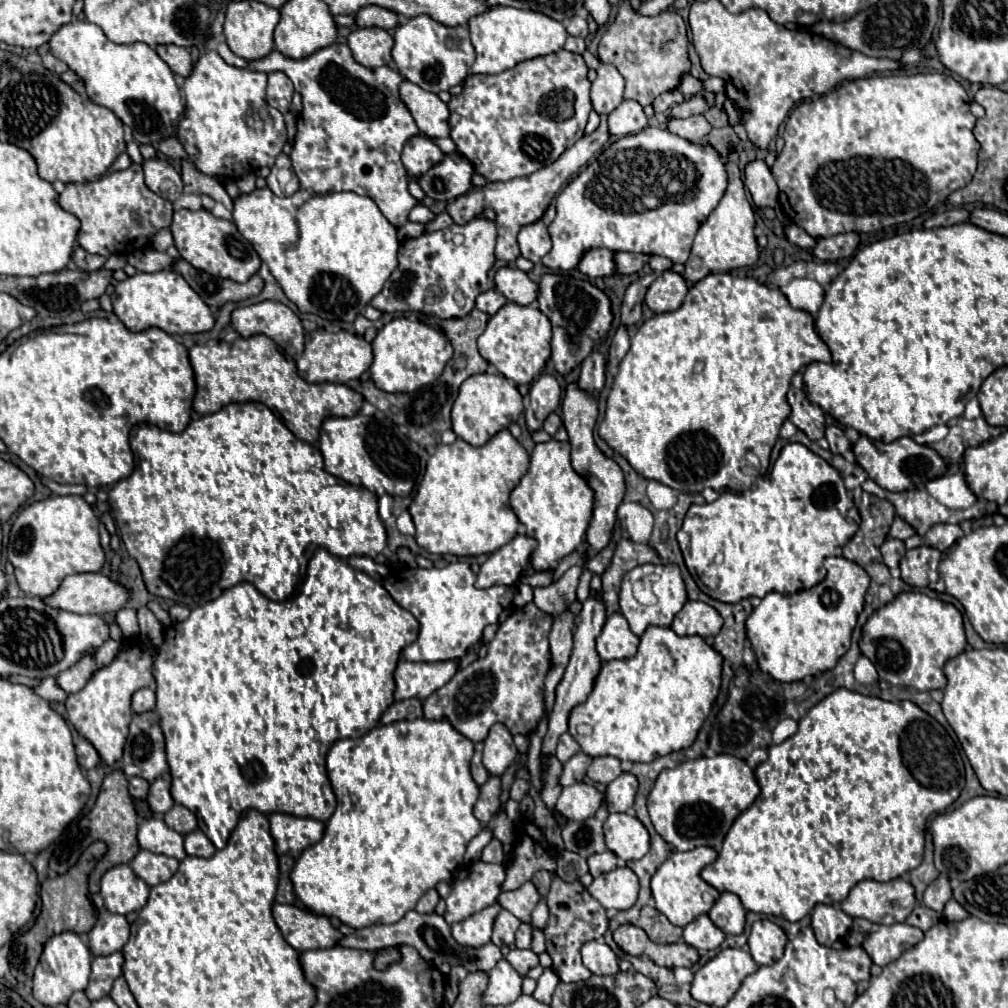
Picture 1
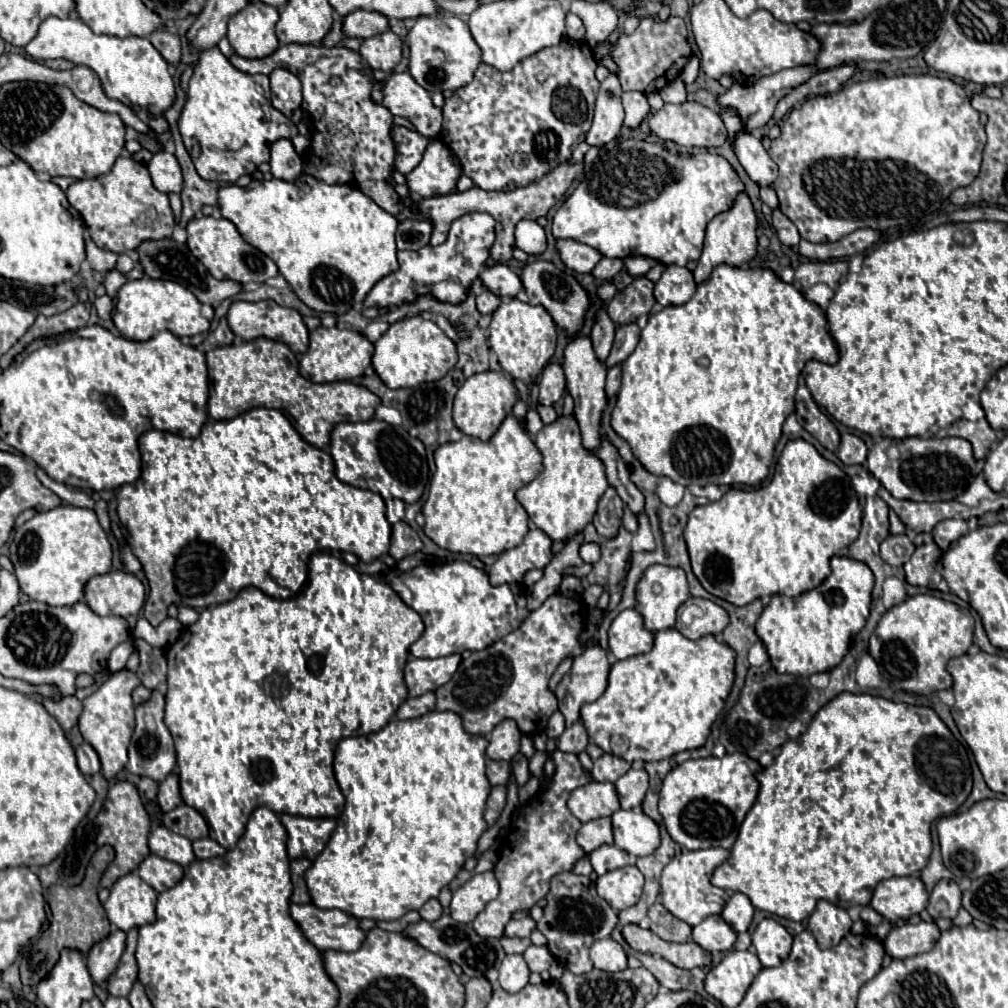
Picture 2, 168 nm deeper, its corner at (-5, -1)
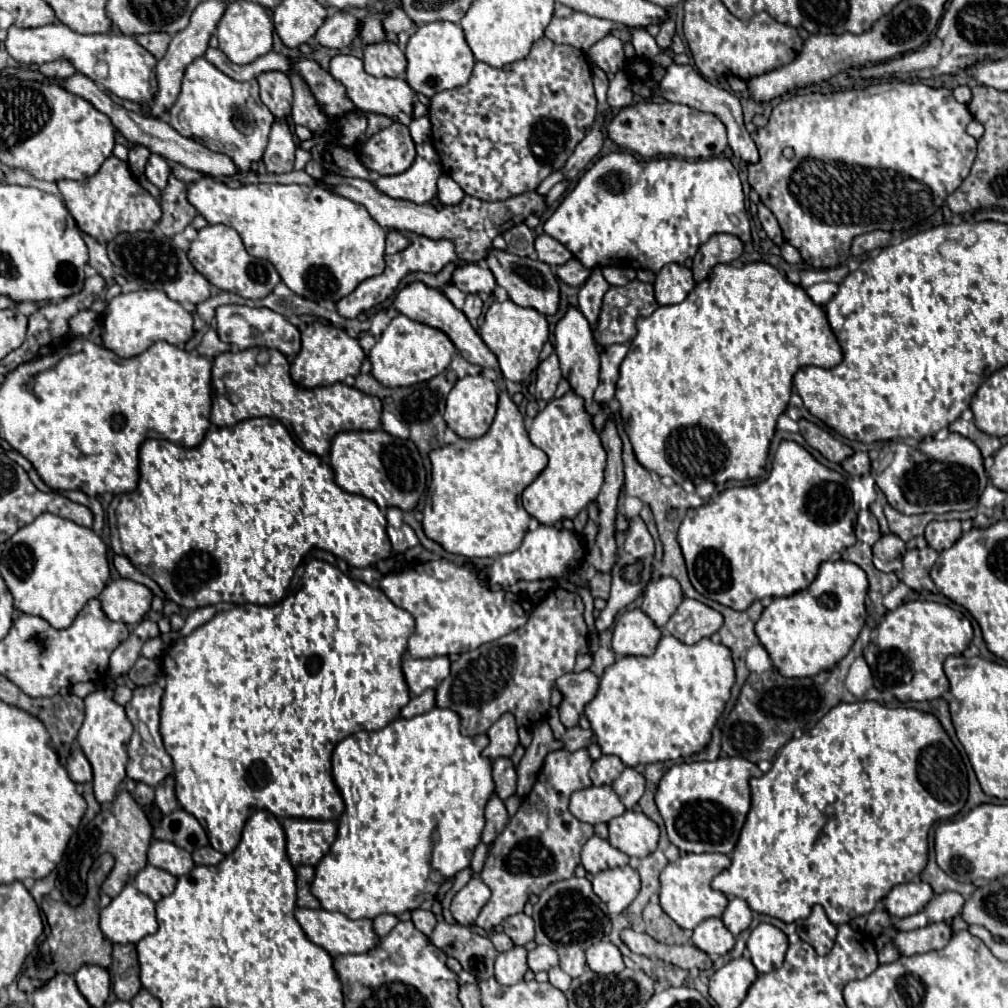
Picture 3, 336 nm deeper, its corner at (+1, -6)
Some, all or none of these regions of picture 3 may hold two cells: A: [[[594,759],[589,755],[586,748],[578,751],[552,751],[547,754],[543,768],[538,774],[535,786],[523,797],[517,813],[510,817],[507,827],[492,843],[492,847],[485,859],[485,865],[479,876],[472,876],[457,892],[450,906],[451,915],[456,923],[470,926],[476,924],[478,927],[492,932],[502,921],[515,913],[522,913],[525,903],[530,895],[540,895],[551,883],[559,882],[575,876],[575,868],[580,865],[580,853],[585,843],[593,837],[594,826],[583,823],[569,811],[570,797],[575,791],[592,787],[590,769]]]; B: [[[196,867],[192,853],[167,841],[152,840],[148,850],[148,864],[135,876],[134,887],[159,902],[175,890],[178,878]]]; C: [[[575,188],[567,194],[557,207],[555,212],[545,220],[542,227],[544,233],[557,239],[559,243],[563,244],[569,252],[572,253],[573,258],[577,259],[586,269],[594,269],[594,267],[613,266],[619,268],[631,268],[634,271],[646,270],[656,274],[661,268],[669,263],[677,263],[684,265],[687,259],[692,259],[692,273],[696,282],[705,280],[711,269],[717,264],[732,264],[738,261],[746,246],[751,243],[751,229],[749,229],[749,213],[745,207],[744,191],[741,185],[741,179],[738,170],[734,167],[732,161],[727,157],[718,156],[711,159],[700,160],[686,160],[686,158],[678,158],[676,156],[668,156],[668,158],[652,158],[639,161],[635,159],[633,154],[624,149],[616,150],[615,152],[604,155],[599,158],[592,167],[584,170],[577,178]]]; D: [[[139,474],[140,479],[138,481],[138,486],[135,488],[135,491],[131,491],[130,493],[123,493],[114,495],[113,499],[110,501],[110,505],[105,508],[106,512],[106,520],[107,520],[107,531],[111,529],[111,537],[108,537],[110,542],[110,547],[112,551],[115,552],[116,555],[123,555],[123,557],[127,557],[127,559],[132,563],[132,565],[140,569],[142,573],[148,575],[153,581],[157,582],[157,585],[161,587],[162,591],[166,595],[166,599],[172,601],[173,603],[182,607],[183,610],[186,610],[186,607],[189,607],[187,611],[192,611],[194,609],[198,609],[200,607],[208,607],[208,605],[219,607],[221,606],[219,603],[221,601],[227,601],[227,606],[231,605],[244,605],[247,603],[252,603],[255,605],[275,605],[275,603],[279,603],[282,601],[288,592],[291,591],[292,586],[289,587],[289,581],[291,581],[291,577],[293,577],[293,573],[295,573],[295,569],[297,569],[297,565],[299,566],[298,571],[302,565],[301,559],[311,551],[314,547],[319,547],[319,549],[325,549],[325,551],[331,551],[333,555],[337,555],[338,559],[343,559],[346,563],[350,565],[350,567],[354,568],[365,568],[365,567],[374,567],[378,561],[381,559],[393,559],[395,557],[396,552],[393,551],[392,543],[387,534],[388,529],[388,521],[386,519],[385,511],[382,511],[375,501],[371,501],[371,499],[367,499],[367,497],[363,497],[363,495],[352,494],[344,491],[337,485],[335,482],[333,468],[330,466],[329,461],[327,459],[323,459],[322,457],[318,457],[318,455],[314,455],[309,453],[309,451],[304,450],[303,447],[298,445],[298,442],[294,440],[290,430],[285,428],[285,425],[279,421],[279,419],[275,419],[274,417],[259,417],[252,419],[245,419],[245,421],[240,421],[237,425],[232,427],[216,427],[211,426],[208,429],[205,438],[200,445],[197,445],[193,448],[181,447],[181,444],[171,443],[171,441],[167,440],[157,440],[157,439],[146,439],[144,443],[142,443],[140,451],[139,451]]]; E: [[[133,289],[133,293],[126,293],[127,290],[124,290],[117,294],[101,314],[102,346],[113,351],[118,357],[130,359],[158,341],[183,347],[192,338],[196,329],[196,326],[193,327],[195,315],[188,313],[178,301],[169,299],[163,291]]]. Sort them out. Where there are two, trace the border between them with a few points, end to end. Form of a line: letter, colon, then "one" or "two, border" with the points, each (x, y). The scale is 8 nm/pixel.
A: two, border (478, 878), (482, 880), (490, 891), (490, 897), (476, 916), (475, 922)
B: two, border (148, 864), (150, 863), (158, 868), (162, 868), (178, 877)
C: two, border (746, 245), (734, 234), (716, 232), (696, 251), (693, 258)
D: one
E: one

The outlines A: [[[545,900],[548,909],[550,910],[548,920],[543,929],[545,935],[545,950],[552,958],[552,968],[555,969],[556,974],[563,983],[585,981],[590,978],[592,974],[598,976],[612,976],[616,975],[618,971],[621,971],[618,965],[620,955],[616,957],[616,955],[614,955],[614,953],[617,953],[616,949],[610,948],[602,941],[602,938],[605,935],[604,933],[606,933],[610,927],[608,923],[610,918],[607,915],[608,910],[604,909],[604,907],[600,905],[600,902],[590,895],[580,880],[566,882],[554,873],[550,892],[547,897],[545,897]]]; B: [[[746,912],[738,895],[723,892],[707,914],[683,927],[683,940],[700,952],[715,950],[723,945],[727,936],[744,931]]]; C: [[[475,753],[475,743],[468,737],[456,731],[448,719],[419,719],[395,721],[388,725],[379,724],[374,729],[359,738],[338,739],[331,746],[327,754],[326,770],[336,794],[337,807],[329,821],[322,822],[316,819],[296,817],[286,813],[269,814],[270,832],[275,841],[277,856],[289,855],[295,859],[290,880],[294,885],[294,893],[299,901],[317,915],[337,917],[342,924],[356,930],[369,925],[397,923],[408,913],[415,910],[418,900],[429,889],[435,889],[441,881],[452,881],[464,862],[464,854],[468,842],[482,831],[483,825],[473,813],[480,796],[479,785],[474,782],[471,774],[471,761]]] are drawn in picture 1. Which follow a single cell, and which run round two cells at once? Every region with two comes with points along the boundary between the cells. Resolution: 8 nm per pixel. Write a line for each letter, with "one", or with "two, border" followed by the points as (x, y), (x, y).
A: two, border (601, 939), (590, 939), (580, 948), (582, 963), (593, 973)
B: two, border (707, 914), (716, 925), (727, 935)
C: two, border (325, 822), (323, 835), (316, 842), (308, 846), (299, 855), (297, 860)

